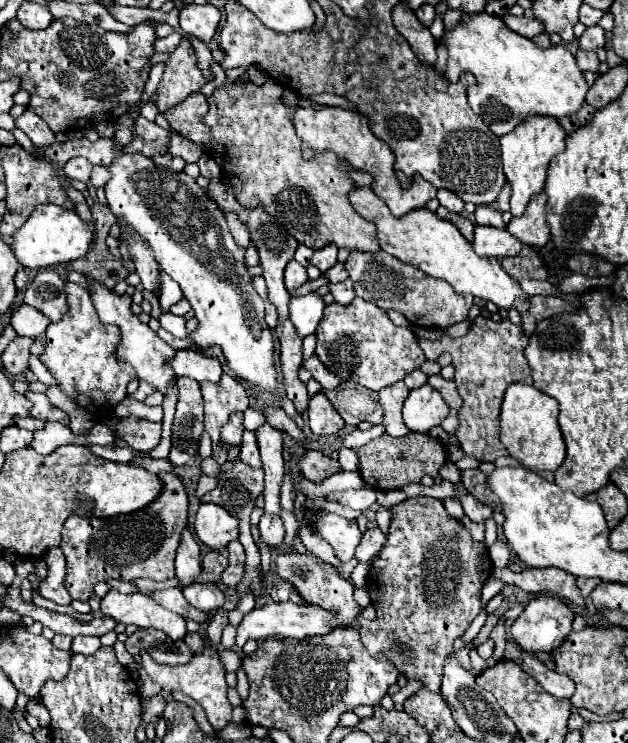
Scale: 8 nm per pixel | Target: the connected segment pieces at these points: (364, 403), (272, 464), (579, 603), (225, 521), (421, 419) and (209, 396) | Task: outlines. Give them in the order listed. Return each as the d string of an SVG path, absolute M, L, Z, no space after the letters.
M344 382L334 390L324 390L324 394L332 402L332 406L340 412L340 416L348 426L356 426L362 420L368 420L372 424L382 422L378 394L366 390L360 384Z
M264 424L256 430L256 440L260 446L262 468L266 472L264 484L264 512L280 514L280 486L284 480L284 458L282 458L282 434L280 430Z
M494 568L492 576L502 580L502 582L516 584L524 592L532 592L532 594L552 592L558 598L568 600L576 608L586 609L584 598L580 594L580 588L576 586L576 576L566 574L564 570L556 570L556 568L544 568L544 570L526 568L520 574L514 574L510 568Z
M200 504L194 530L196 530L196 536L212 550L226 548L230 540L238 538L236 516L228 514L218 504Z
M424 384L416 390L410 390L410 396L404 404L404 424L412 432L428 432L442 424L450 408L432 386Z
M222 374L218 384L204 382L202 396L204 426L212 438L212 458L214 462L224 464L228 462L228 448L220 442L220 430L232 412L244 412L248 408L248 394L234 376Z

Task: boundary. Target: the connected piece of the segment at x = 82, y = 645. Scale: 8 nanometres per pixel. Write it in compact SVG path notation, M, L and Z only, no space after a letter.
M80 636L80 638L74 638L74 642L72 642L72 652L74 652L74 654L90 656L90 654L94 654L100 646L102 646L102 644L100 644L100 638L96 638L96 636Z

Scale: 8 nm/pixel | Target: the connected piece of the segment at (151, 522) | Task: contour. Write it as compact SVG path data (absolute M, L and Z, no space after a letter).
M164 472L158 474L164 490L144 510L112 518L80 518L70 516L62 530L62 552L66 556L66 590L74 600L86 602L94 586L106 578L136 580L150 578L156 582L174 578L174 556L180 544L180 534L188 524L188 494L182 480Z

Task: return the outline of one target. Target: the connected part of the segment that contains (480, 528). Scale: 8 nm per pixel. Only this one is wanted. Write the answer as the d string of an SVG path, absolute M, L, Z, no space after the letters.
M464 516L460 522L462 522L464 528L470 532L470 536L472 536L474 542L484 542L484 524L474 524L474 522L470 522L466 516Z

